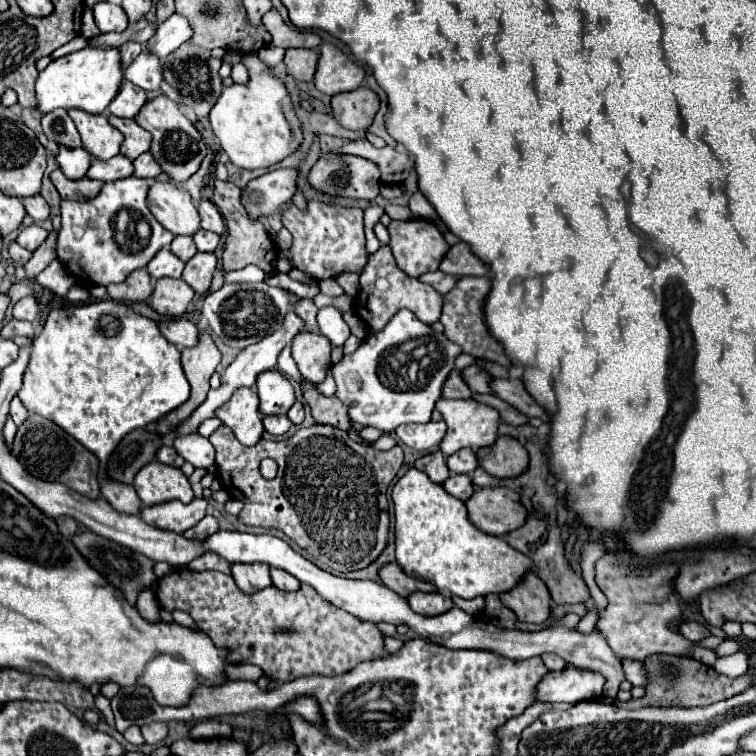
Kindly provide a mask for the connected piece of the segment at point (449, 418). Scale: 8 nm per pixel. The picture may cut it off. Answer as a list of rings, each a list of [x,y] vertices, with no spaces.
[[[445,400],[437,402],[437,410],[447,422],[447,436],[439,444],[445,456],[455,454],[461,448],[479,450],[493,446],[497,440],[499,412],[495,408],[475,400]]]

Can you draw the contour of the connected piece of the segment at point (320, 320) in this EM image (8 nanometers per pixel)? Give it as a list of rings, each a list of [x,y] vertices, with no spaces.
[[[325,306],[317,312],[317,324],[319,332],[325,334],[331,342],[331,346],[343,346],[343,342],[349,338],[349,326],[345,324],[341,310],[335,306]]]

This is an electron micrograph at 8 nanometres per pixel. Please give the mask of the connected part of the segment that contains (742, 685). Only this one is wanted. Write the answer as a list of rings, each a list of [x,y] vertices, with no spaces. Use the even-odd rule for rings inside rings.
[[[653,654],[645,658],[645,668],[649,672],[649,684],[645,686],[647,694],[639,700],[629,700],[629,702],[619,702],[617,698],[599,698],[599,702],[607,704],[617,704],[625,708],[645,708],[645,706],[683,706],[683,708],[695,708],[695,706],[711,706],[719,700],[727,700],[739,692],[745,692],[751,688],[751,676],[739,676],[739,678],[729,678],[723,674],[717,674],[711,666],[705,666],[699,660],[693,658],[681,658],[681,656],[665,656],[665,654]],[[671,668],[673,678],[669,680],[665,672]]]

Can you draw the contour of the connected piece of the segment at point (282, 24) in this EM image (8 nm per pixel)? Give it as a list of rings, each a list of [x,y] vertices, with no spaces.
[[[275,8],[263,16],[263,24],[273,36],[273,44],[281,48],[315,48],[321,42],[319,36],[287,24]]]

